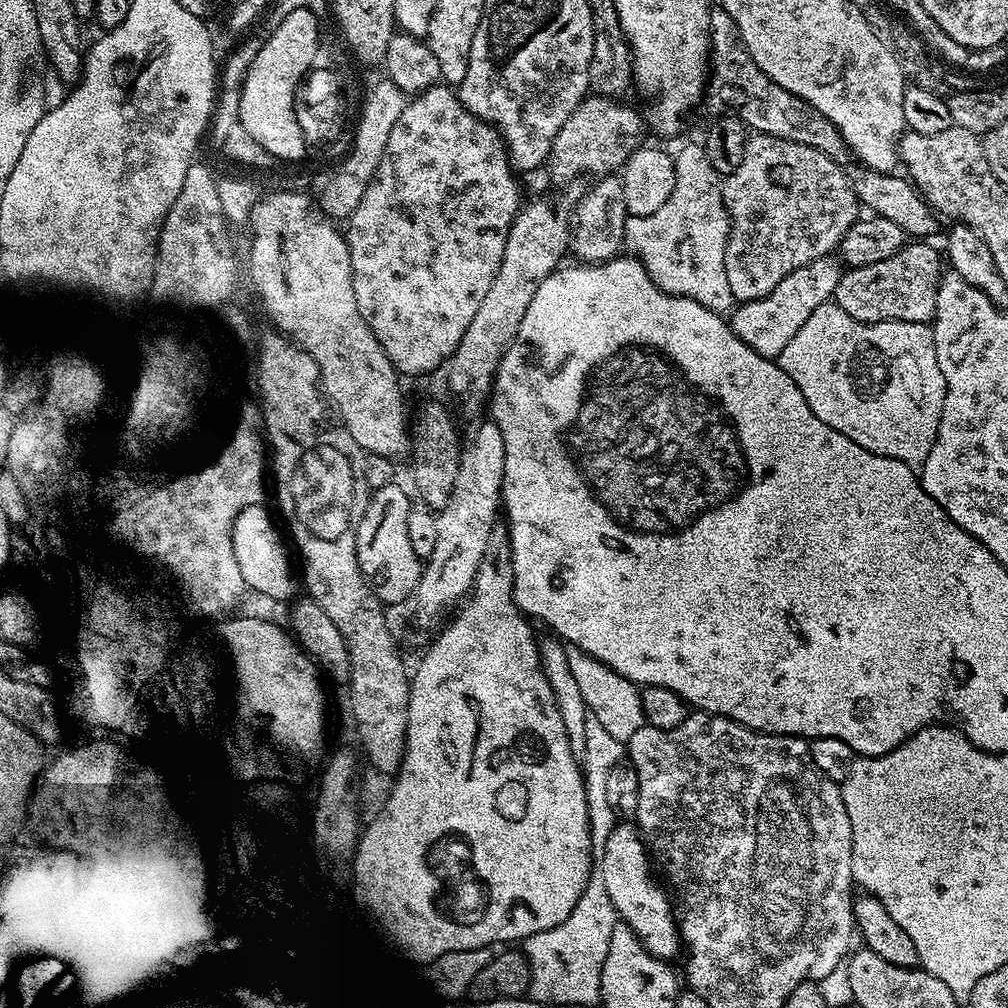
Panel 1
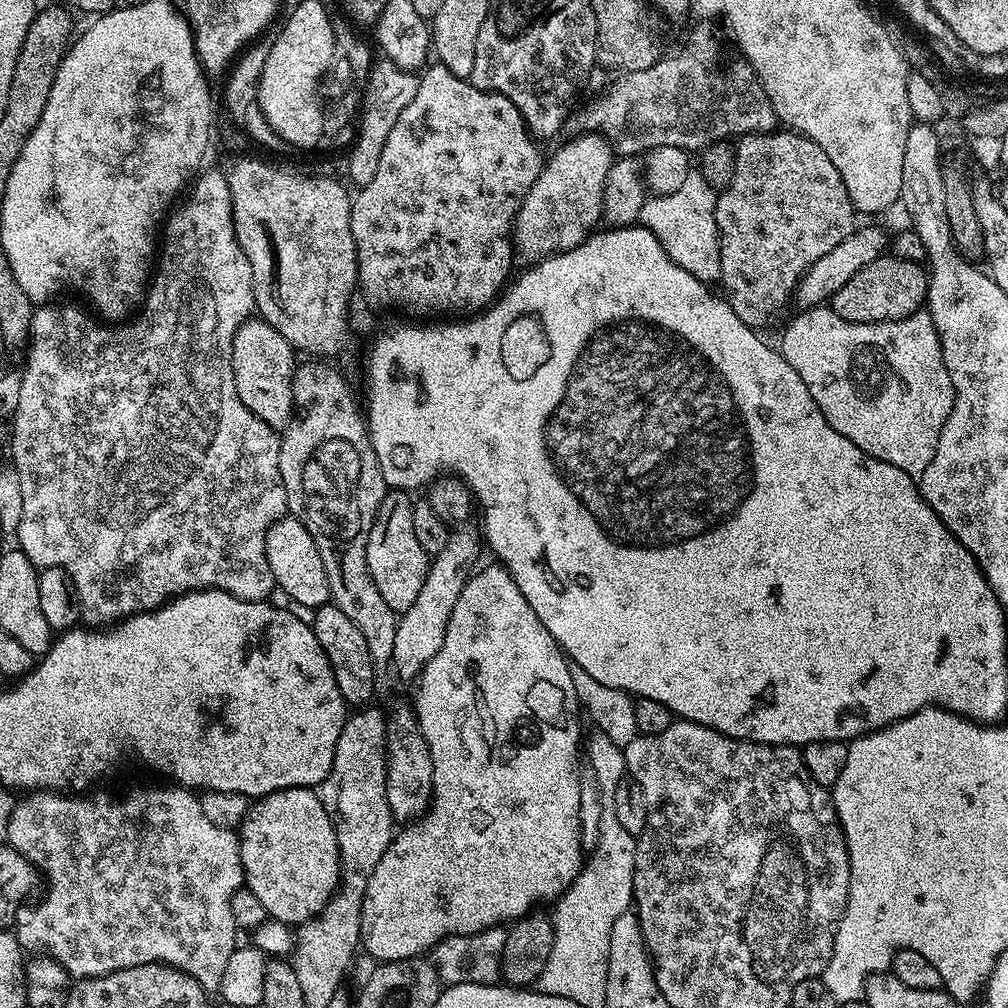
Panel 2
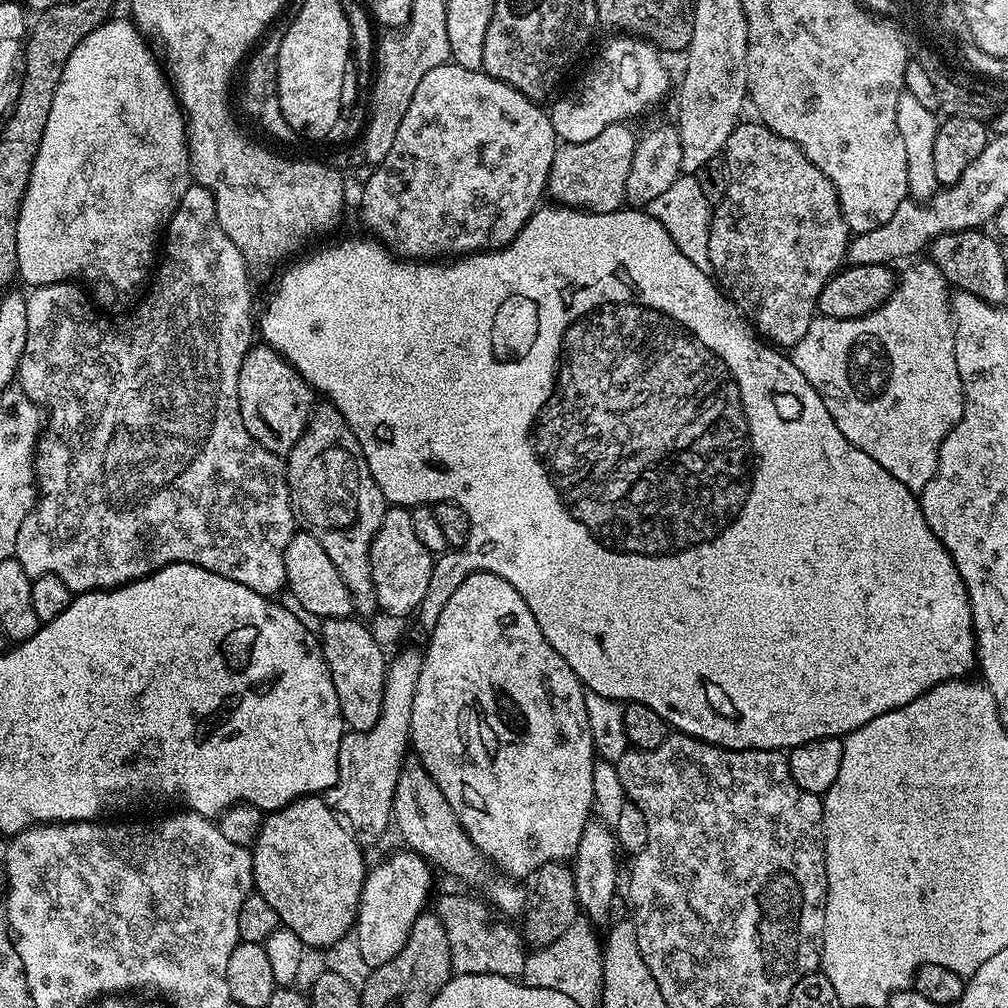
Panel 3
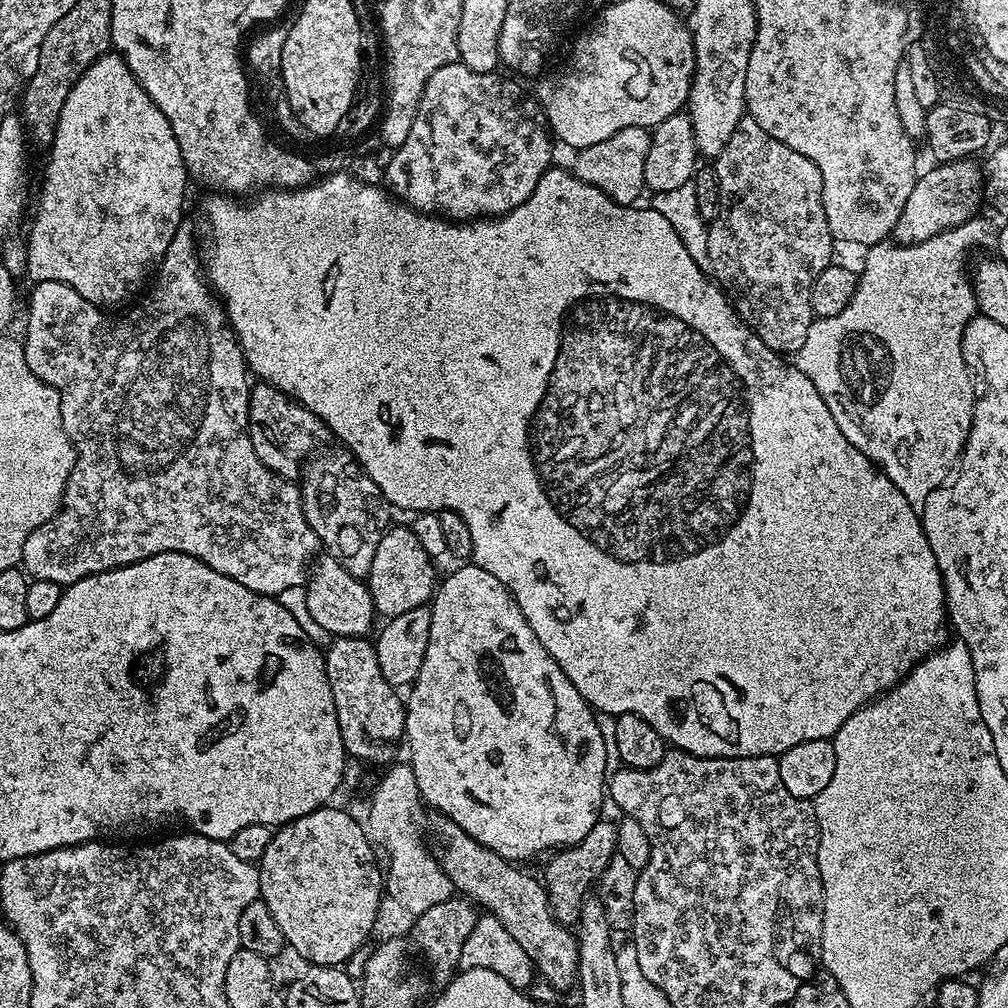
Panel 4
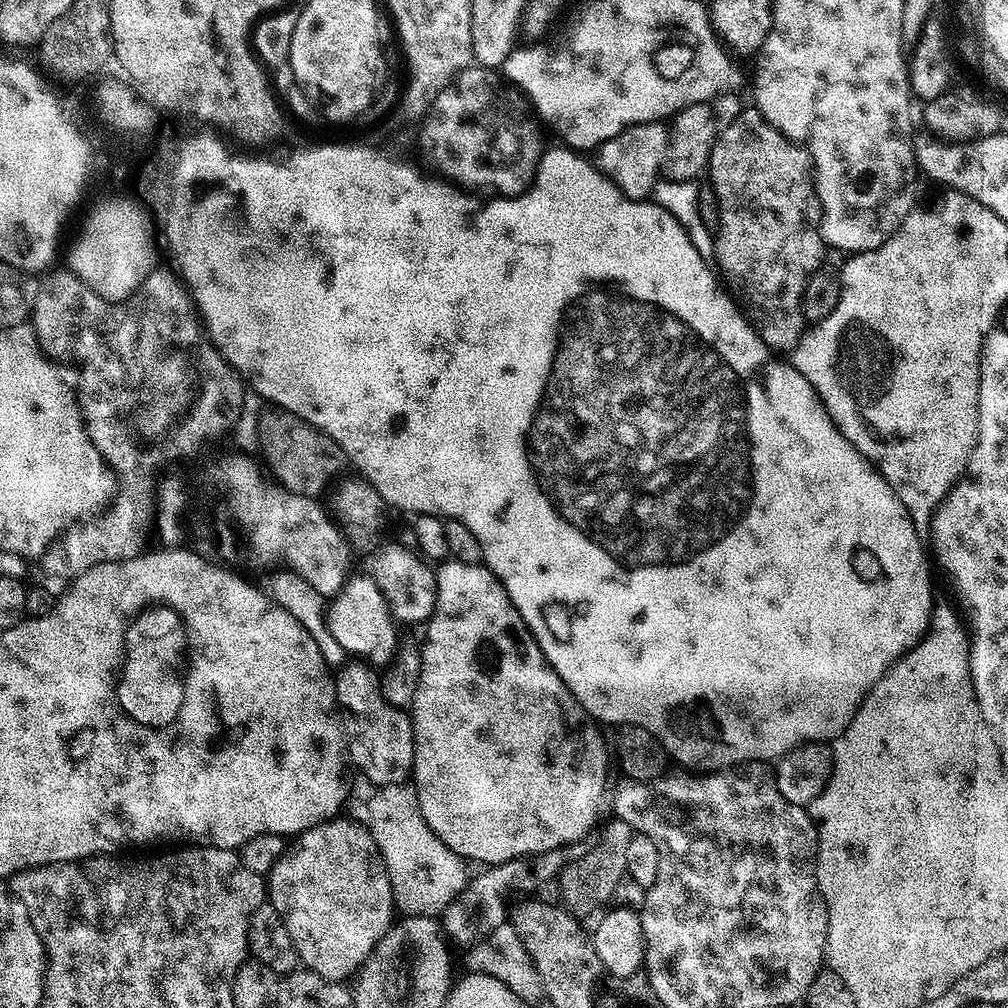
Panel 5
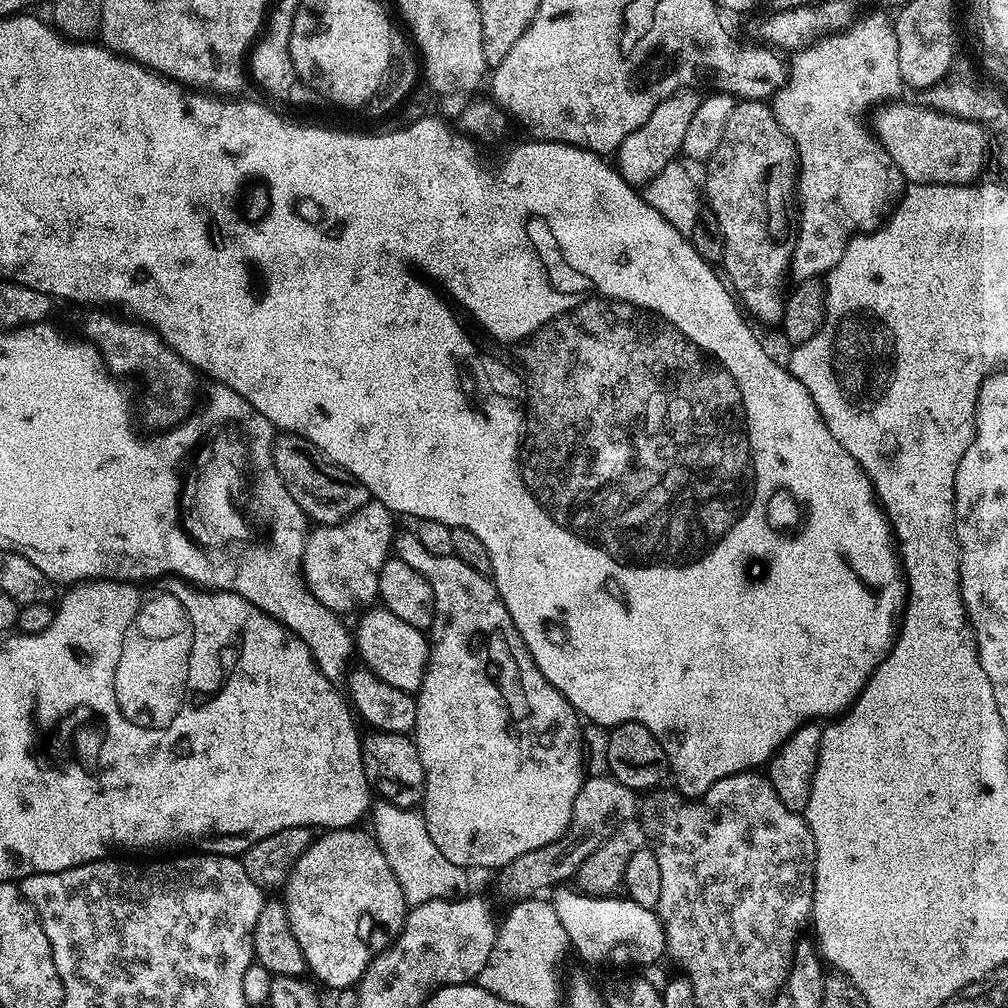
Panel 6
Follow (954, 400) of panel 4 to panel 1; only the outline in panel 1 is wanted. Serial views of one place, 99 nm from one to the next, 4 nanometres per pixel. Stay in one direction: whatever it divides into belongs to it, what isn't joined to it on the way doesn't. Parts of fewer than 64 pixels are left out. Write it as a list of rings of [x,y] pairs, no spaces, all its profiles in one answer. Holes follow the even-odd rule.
[[[829,302],[818,306],[818,310],[814,310],[814,314],[810,314],[809,320],[802,325],[802,330],[798,330],[798,334],[794,334],[794,338],[788,343],[786,350],[782,350],[778,363],[782,370],[786,370],[786,374],[790,374],[790,378],[794,378],[798,390],[802,390],[802,398],[806,398],[810,410],[814,410],[814,414],[818,414],[818,418],[822,418],[822,422],[826,422],[826,426],[838,430],[838,434],[846,434],[851,440],[858,442],[858,446],[879,456],[889,456],[913,466],[924,465],[934,446],[934,438],[938,434],[946,398],[946,378],[942,378],[942,370],[938,370],[938,354],[934,350],[934,338],[929,325],[898,322],[897,320],[863,324],[850,318],[850,314],[846,314],[846,310],[839,308],[835,302]]]

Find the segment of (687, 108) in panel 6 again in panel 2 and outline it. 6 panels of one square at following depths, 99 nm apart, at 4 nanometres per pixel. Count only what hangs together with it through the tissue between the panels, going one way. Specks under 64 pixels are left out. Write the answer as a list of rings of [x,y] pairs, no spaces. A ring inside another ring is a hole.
[[[578,134],[577,137],[564,144],[551,157],[545,159],[538,178],[534,178],[534,186],[530,186],[530,194],[522,202],[512,225],[512,242],[514,252],[524,262],[539,262],[547,256],[555,256],[557,252],[565,252],[583,244],[593,232],[597,231],[604,215],[604,187],[608,171],[614,159],[614,149],[605,136],[599,134]]]

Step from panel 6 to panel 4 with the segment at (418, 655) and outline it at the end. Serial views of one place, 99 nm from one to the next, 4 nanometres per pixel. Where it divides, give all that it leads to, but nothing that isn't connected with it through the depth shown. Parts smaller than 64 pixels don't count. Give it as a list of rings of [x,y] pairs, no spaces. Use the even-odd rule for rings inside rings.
[[[320,554],[315,557],[310,568],[310,575],[306,580],[304,593],[306,606],[309,607],[311,616],[318,621],[318,626],[322,626],[322,630],[326,630],[333,638],[367,637],[373,631],[372,619],[377,619],[378,613],[367,583],[361,577],[351,576],[335,556]]]

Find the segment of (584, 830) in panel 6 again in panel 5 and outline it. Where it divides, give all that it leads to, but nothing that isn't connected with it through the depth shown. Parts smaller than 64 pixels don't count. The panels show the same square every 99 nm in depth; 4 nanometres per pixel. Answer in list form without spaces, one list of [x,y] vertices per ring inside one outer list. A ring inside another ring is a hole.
[[[583,843],[565,844],[562,848],[537,852],[534,856],[519,856],[501,864],[494,864],[480,870],[477,876],[469,879],[465,888],[454,898],[452,904],[442,912],[442,927],[451,941],[456,940],[463,946],[471,946],[477,940],[484,940],[498,926],[506,922],[508,900],[511,896],[528,898],[536,894],[542,882],[559,877],[560,872],[572,860],[579,858],[586,851]]]

